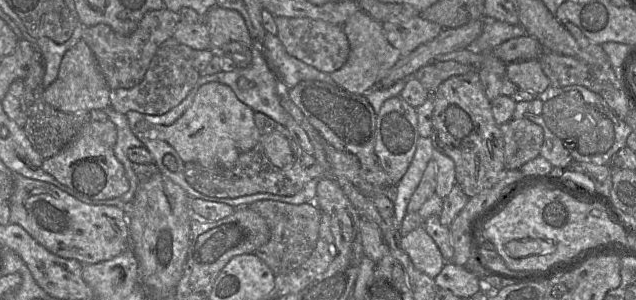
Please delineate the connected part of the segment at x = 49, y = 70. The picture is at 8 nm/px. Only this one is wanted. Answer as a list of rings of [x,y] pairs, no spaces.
[[[78,21],[72,36],[63,44],[57,44],[47,37],[42,37],[35,41],[35,47],[45,63],[45,74],[43,78],[43,86],[45,89],[57,78],[65,53],[82,39],[84,28],[85,26]]]

